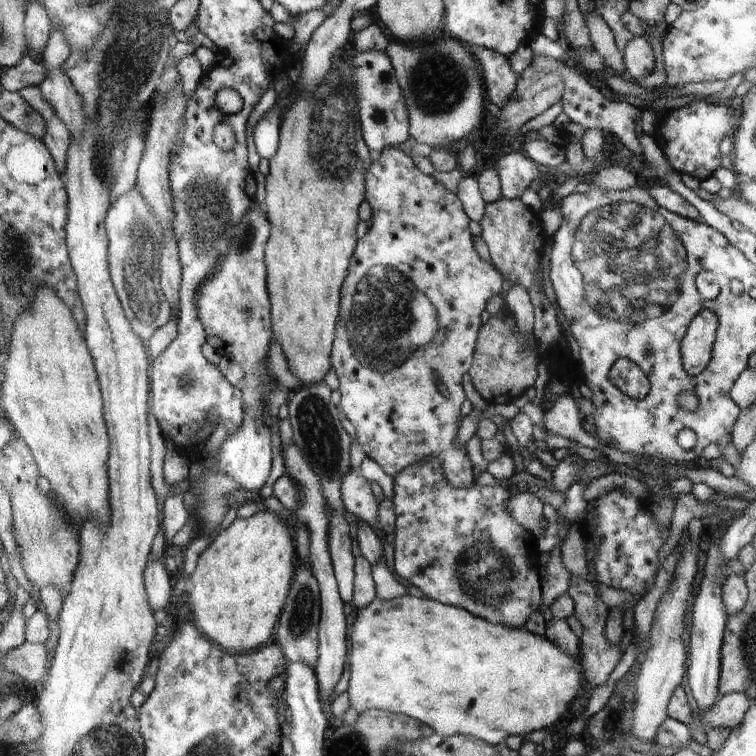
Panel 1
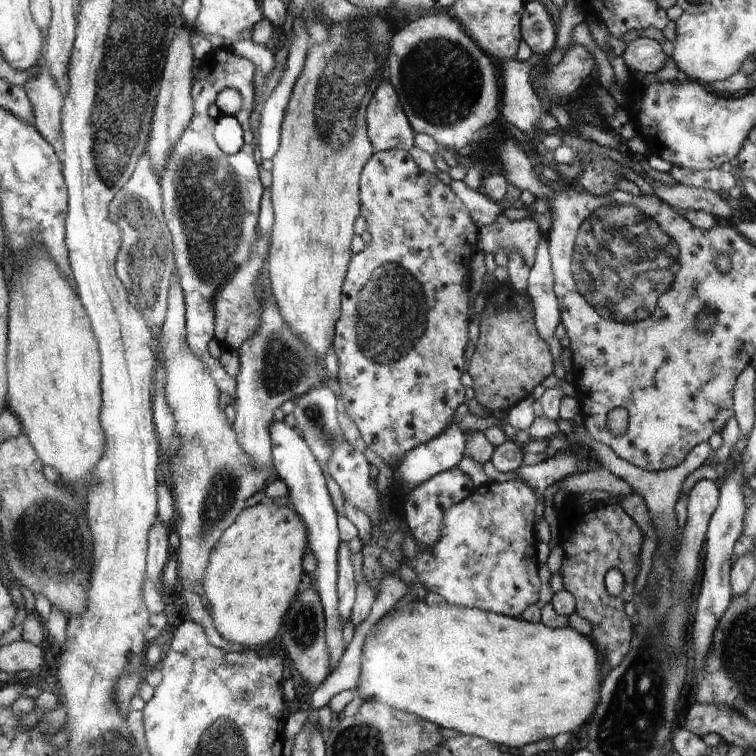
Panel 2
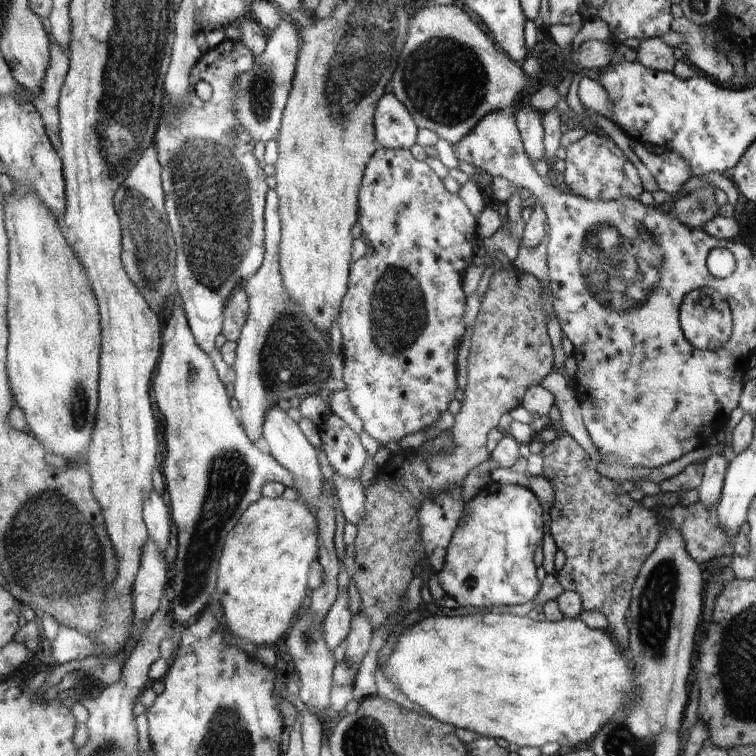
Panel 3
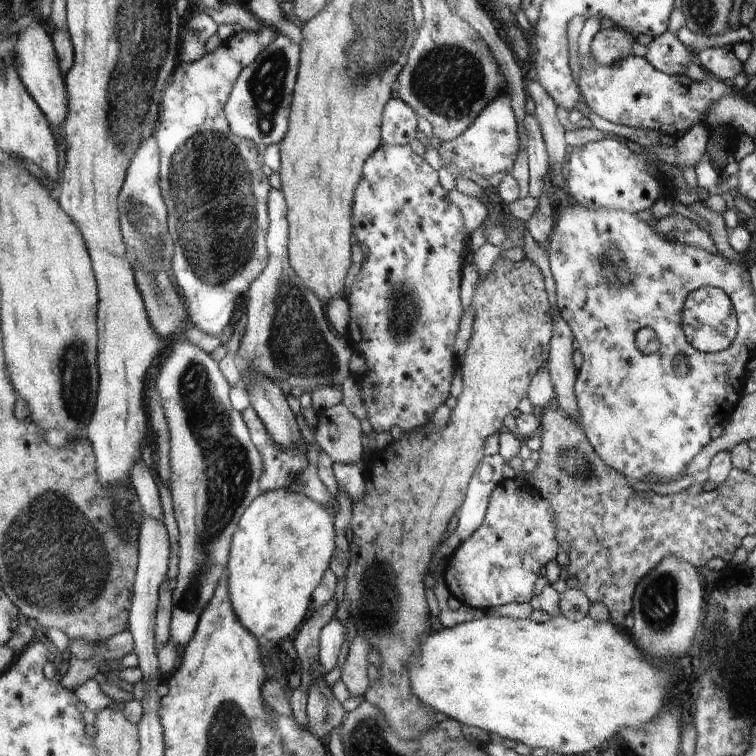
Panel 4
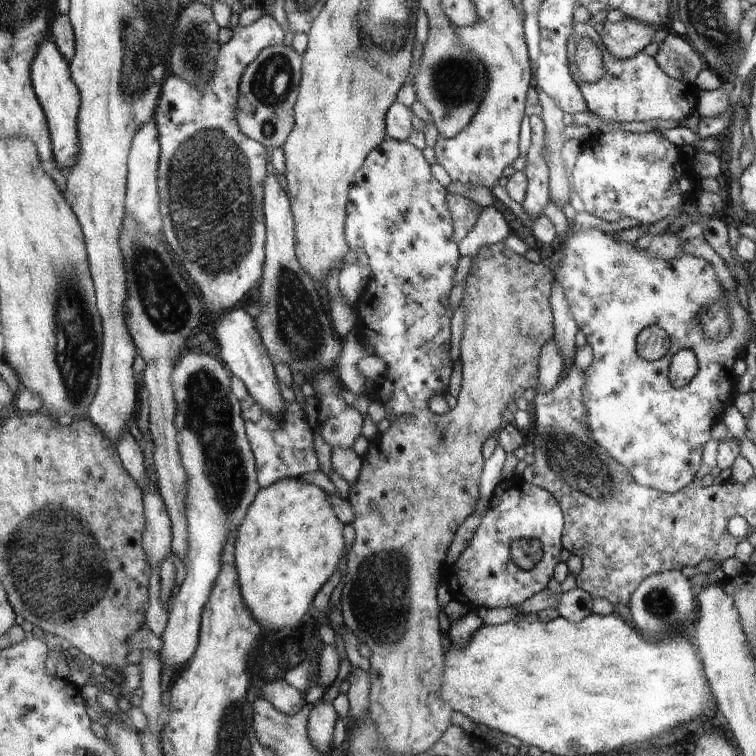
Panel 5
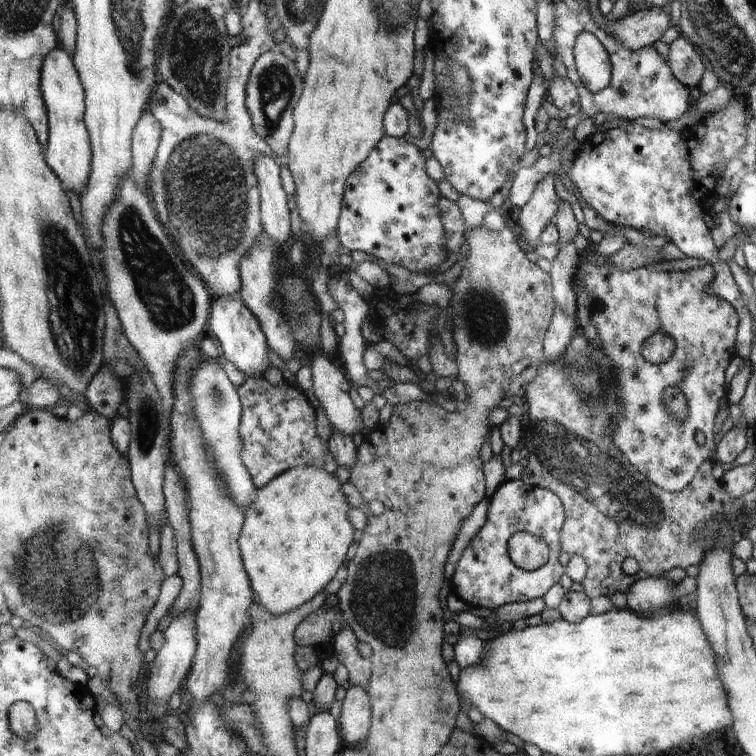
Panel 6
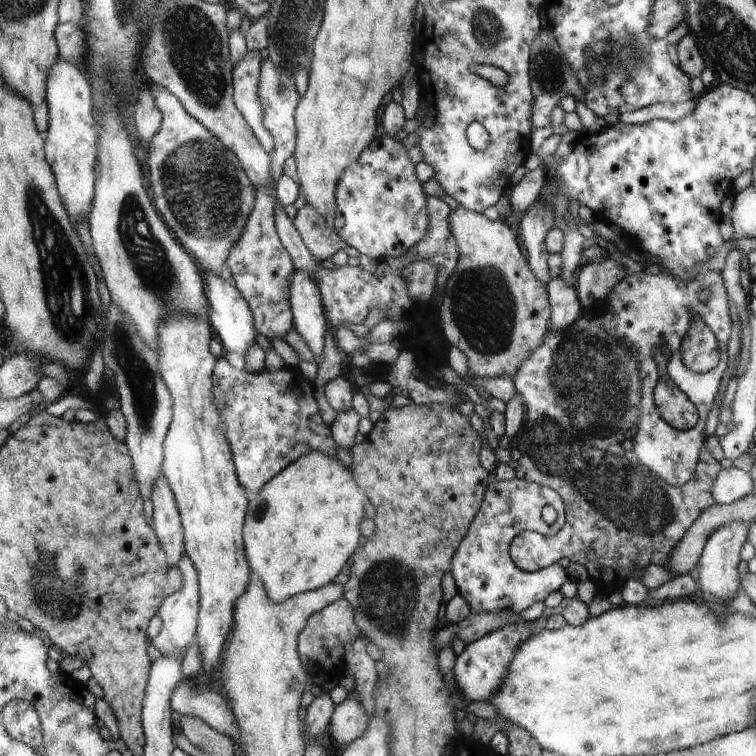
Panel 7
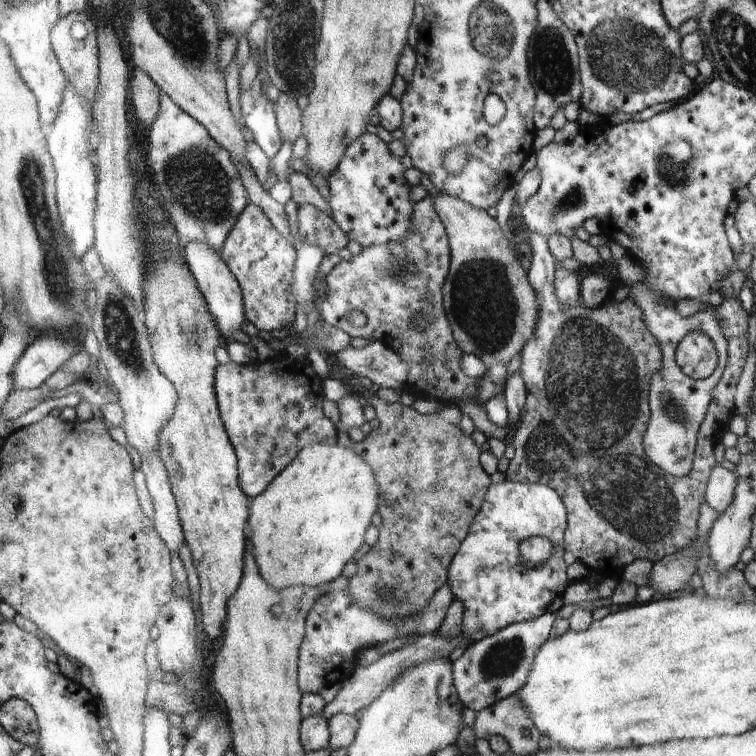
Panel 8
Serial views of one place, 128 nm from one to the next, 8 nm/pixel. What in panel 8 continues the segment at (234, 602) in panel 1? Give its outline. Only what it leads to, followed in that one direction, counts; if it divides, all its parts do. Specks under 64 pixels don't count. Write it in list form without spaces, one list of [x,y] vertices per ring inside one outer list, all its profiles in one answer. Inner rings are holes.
[[[317,443],[305,447],[304,452],[300,452],[300,456],[296,456],[296,464],[292,464],[292,468],[288,468],[288,472],[284,472],[284,476],[280,476],[280,480],[276,480],[276,484],[272,484],[272,488],[268,488],[268,492],[250,498],[250,500],[250,518],[247,520],[246,527],[248,546],[250,546],[251,552],[254,552],[256,562],[260,564],[259,572],[264,572],[263,580],[268,580],[268,585],[276,591],[284,591],[289,587],[318,587],[339,579],[340,572],[342,572],[348,560],[362,546],[364,532],[367,532],[370,522],[372,522],[372,516],[374,516],[376,508],[379,508],[379,484],[375,480],[375,474],[371,470],[371,466],[362,457],[356,455],[352,449],[340,445]]]

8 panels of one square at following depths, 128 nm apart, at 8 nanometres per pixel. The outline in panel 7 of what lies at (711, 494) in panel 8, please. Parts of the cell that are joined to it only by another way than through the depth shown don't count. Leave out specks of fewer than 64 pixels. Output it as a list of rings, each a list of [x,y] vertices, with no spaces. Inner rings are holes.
[[[736,467],[722,469],[712,486],[712,496],[715,496],[716,504],[720,506],[732,504],[752,491],[752,475]]]

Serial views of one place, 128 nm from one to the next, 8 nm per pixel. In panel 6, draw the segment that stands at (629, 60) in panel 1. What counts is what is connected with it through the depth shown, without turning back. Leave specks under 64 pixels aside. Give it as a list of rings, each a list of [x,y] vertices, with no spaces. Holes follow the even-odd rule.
[[[681,34],[669,44],[668,48],[670,48],[668,65],[671,66],[676,80],[680,80],[688,88],[698,87],[705,72],[700,56],[694,54],[692,44],[688,42],[688,46],[686,46],[686,38]]]

